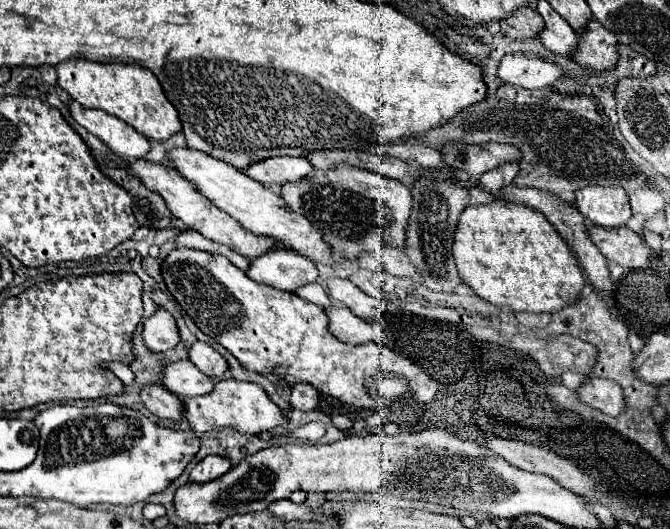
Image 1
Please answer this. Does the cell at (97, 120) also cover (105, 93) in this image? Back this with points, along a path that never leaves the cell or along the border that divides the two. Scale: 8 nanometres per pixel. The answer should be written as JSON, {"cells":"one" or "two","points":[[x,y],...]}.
{"cells":"two","points":[[71,98],[75,99],[80,105],[88,107],[88,109],[101,109],[114,117],[118,117],[118,119],[127,123],[136,131]]}

